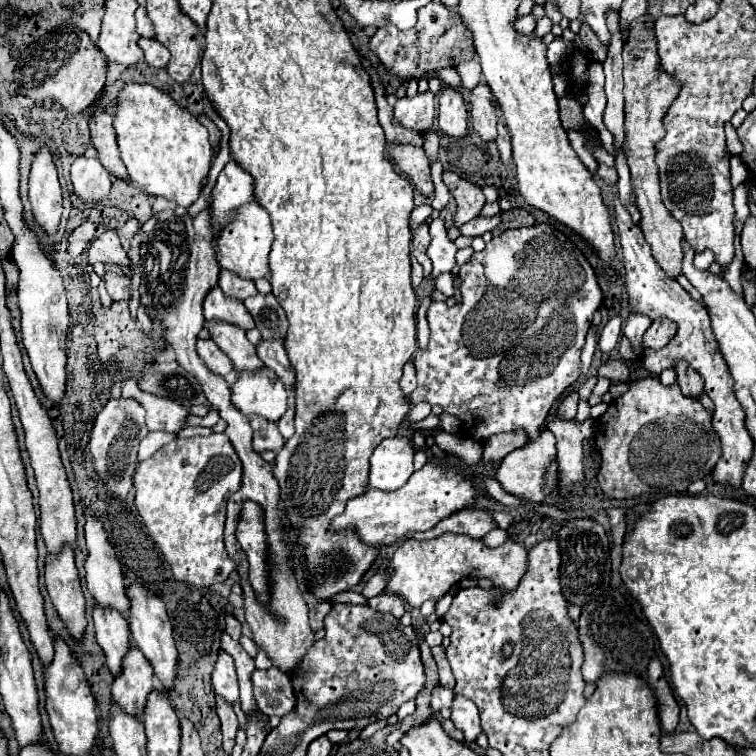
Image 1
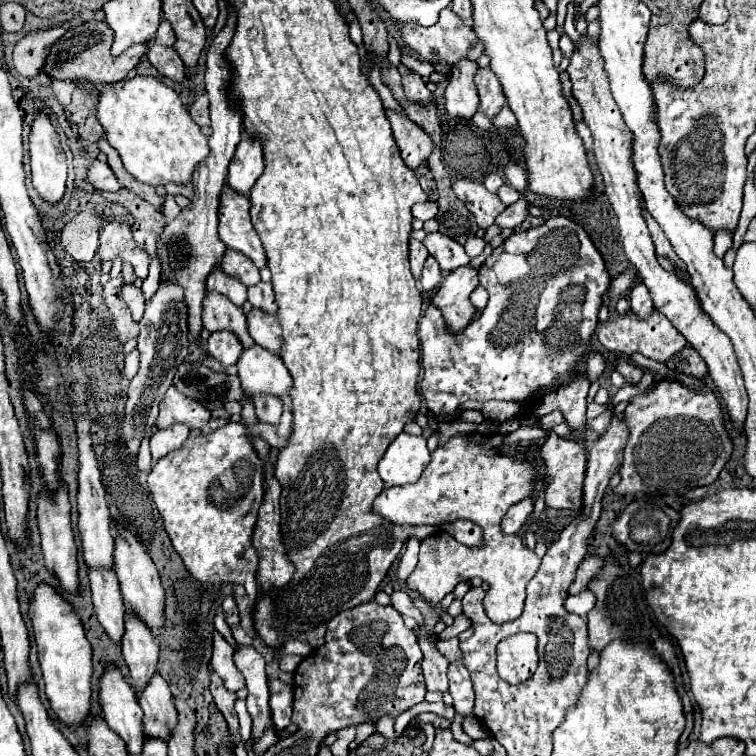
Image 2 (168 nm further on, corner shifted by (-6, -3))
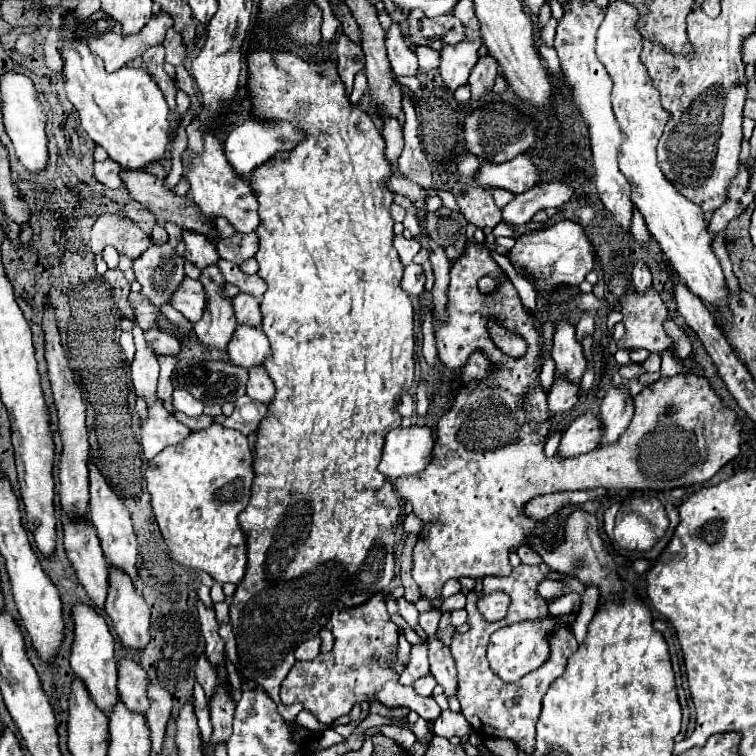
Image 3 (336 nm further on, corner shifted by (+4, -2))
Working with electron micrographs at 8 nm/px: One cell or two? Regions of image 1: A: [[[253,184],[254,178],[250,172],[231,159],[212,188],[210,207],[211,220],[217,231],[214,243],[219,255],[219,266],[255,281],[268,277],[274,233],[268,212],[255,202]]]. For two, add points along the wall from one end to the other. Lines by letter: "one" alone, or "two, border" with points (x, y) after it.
A: two, border (254, 201), (242, 203), (234, 211), (234, 215), (217, 231)

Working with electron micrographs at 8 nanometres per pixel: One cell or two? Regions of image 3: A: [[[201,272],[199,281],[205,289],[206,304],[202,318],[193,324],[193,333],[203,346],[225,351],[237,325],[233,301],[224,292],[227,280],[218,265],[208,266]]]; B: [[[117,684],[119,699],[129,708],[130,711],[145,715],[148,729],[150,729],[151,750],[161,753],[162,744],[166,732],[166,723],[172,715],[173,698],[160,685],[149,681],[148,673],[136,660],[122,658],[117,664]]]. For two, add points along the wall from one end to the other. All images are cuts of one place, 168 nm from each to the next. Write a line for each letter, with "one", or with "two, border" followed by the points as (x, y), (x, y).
A: one
B: two, border (150, 682), (146, 686), (148, 706), (144, 710), (145, 714)

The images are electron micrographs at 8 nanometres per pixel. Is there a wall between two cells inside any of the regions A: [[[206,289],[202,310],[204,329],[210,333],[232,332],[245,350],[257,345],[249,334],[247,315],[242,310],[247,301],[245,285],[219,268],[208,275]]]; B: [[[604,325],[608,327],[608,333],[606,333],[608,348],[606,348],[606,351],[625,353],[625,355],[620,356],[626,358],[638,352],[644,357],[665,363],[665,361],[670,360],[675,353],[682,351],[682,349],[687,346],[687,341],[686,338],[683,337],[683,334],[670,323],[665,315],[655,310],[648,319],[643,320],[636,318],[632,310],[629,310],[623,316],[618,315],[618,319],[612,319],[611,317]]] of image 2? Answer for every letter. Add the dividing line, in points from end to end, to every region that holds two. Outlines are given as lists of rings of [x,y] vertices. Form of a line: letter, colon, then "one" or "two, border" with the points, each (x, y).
A: two, border (207, 292), (218, 292), (241, 308)
B: one

